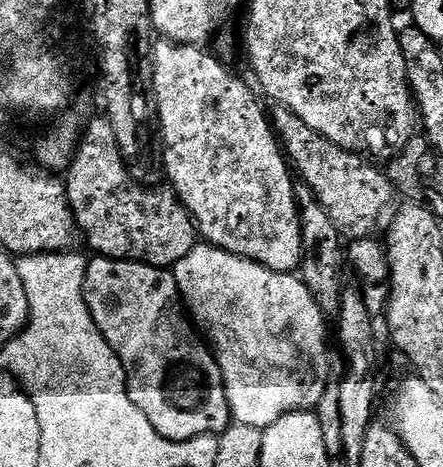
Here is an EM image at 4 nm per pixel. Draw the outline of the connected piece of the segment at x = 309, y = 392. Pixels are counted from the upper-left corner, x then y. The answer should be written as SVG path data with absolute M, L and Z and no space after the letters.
M206 242L196 243L185 258L178 260L173 275L190 319L201 332L203 327L202 335L213 349L234 423L264 429L285 414L311 410L318 405L324 390L319 375L327 364L327 326L319 303L298 275L274 272Z

